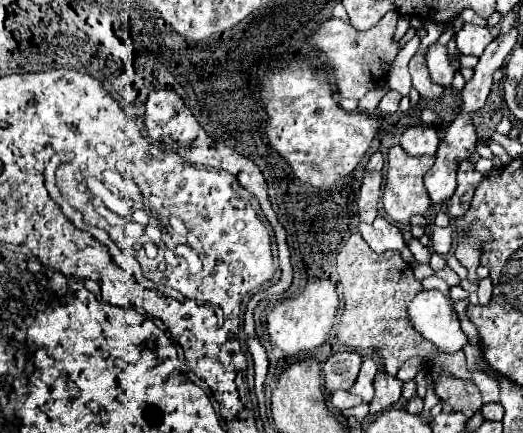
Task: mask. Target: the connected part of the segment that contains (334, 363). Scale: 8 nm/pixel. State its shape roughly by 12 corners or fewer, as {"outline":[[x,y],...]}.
{"outline":[[355,351],[335,353],[323,365],[325,387],[351,389],[361,367]]}

